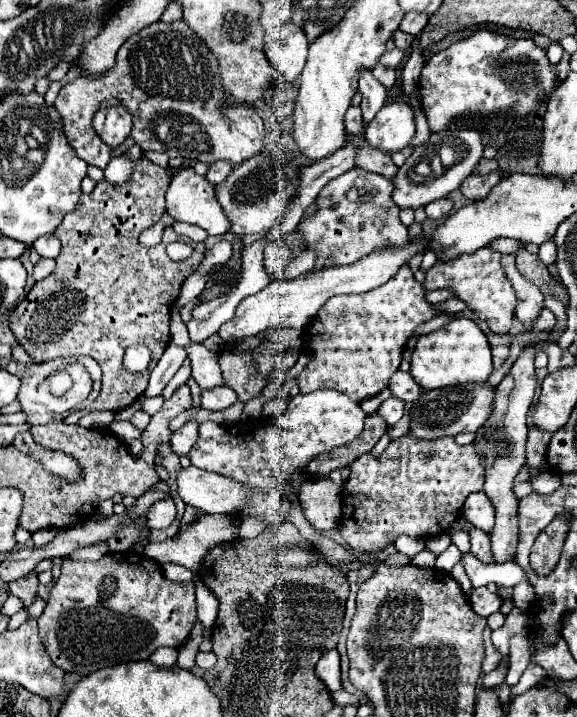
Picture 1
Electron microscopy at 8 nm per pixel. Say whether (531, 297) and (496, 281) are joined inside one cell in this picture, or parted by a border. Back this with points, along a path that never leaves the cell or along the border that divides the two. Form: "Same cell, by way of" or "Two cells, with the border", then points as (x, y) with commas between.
Two cells, with the border (501, 255), (503, 269), (506, 271), (507, 277), (510, 279), (518, 295), (515, 316)

